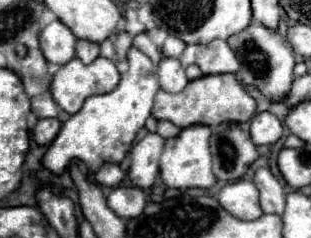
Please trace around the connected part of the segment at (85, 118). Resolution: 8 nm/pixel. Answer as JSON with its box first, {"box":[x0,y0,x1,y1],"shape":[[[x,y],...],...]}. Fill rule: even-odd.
{"box":[41,48,159,176],"shape":[[[131,48],[127,58],[129,70],[121,74],[119,86],[109,94],[87,98],[83,108],[61,126],[57,138],[51,142],[49,150],[41,160],[43,168],[53,172],[55,176],[61,176],[71,166],[71,160],[83,160],[89,174],[95,174],[107,162],[121,164],[121,160],[131,150],[139,130],[145,126],[145,120],[151,115],[153,98],[159,90],[157,70],[151,60],[137,48]]]}

